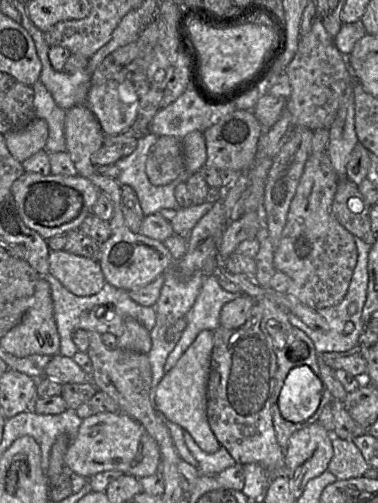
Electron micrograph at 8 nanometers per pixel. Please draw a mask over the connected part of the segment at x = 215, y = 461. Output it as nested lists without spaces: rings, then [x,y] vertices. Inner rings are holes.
[[[184,432],[184,440],[192,455],[197,460],[196,467],[201,475],[214,476],[237,464],[228,450],[222,446],[214,453],[206,453],[196,444],[189,433]]]

